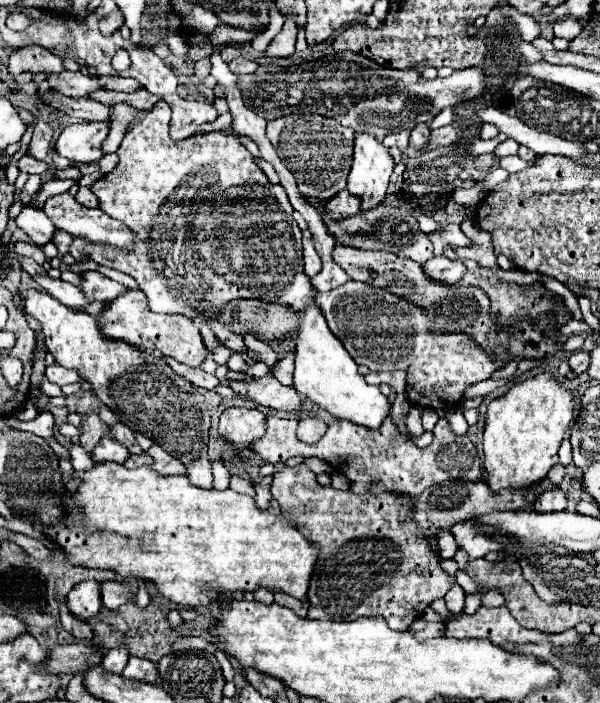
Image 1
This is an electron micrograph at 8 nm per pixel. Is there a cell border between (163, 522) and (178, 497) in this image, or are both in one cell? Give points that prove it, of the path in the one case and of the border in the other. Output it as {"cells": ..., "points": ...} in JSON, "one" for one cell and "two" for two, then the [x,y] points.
{"cells":"one","points":[[171,507]]}

